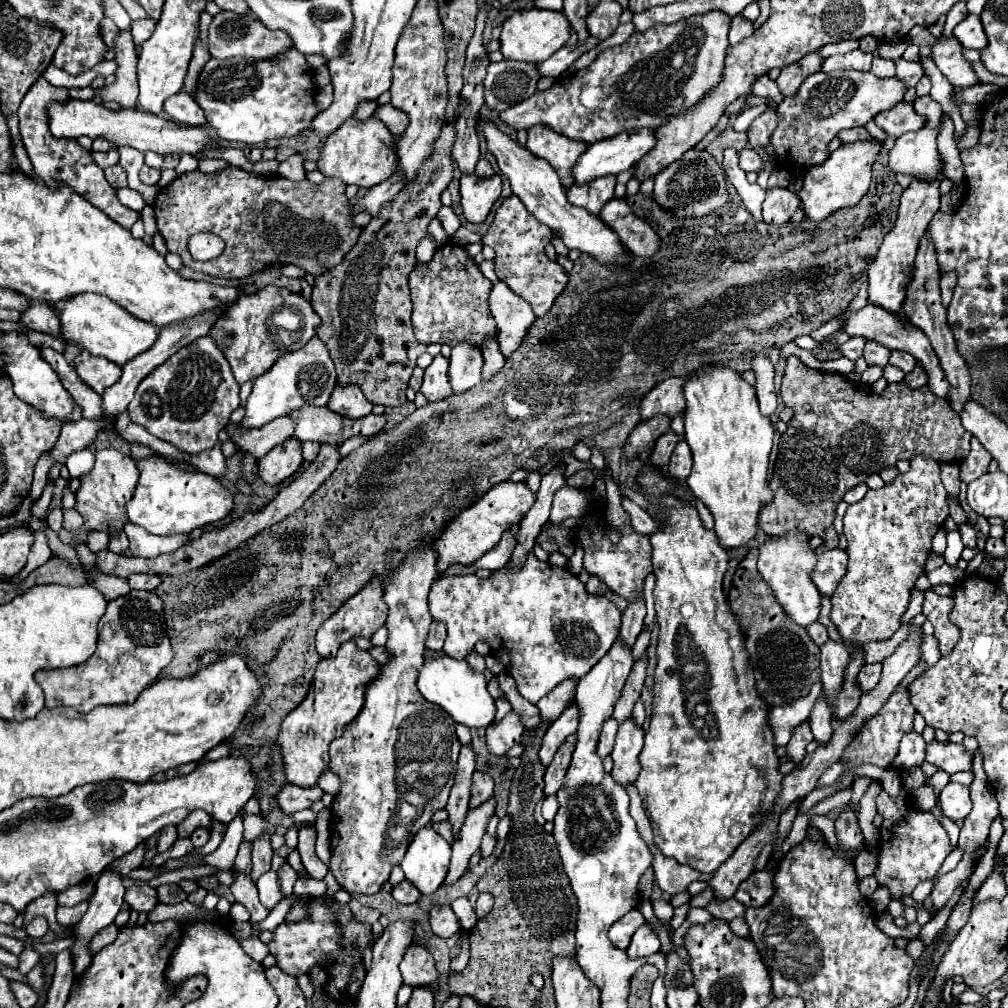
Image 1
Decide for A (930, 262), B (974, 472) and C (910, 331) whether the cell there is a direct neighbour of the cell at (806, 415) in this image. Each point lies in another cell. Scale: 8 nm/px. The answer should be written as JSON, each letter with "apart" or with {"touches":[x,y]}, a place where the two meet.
{"A":{"touches":[951,407]},"B":{"touches":[968,452]},"C":{"touches":[934,394]}}

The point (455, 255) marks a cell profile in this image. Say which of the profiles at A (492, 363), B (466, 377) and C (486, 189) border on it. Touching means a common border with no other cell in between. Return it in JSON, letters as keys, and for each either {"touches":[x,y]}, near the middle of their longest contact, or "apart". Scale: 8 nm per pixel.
{"A":{"touches":[487,338]},"B":{"touches":[468,343]},"C":"apart"}

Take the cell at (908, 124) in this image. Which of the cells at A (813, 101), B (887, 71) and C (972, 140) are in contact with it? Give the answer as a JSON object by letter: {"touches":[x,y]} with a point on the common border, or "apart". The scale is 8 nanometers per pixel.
{"A":{"touches":[887,110]},"B":"apart","C":"apart"}

